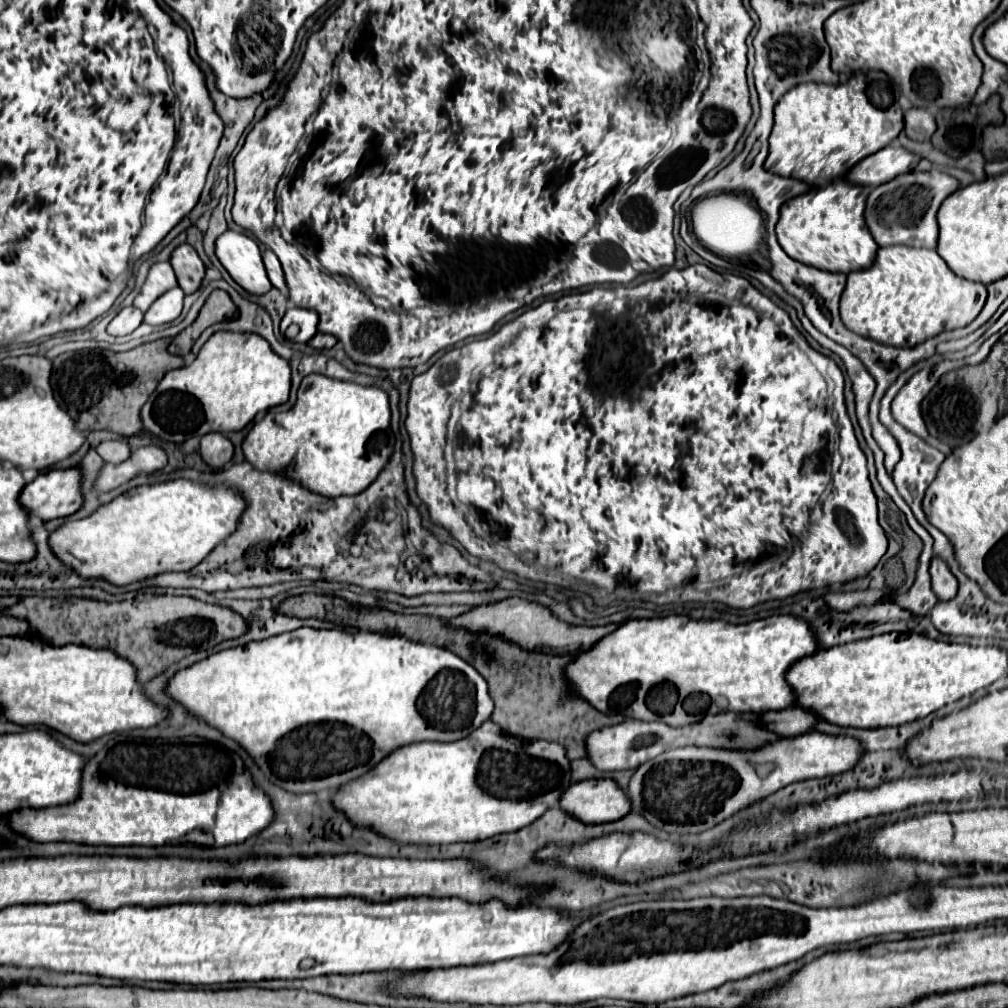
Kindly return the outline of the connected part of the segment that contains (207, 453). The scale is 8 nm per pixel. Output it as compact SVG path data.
M211 432L211 434L205 434L201 440L201 454L207 464L211 464L213 468L219 468L231 460L233 444L221 432Z

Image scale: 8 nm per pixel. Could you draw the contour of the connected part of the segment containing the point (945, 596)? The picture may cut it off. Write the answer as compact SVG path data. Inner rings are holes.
M935 556L931 560L931 580L933 580L933 592L939 600L951 600L957 594L957 578L949 570L949 564Z

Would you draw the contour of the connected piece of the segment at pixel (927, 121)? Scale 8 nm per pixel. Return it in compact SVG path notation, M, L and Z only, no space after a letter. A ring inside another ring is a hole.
M911 108L905 112L905 134L911 140L917 140L917 142L929 140L933 136L935 128L937 128L937 124L935 124L935 118L929 110Z

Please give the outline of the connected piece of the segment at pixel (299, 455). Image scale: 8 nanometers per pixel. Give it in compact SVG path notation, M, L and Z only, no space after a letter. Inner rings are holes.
M323 374L305 376L295 406L281 414L269 412L243 440L245 458L255 468L285 472L305 488L329 498L363 492L387 466L393 450L389 394L379 386L361 386Z

